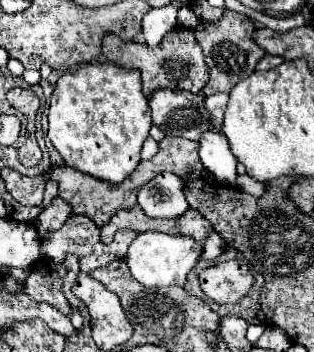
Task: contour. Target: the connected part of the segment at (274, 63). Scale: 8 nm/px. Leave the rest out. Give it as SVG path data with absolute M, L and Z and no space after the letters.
M264 55L264 57L258 61L258 65L256 65L256 71L268 71L268 69L274 69L274 67L278 67L282 61L284 61L282 57Z

